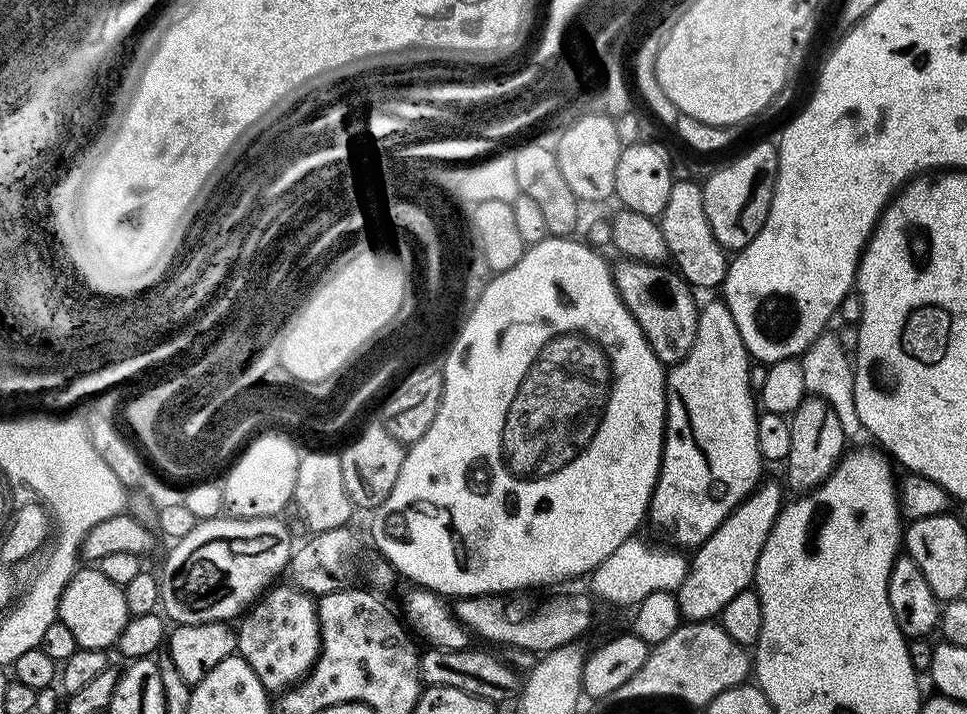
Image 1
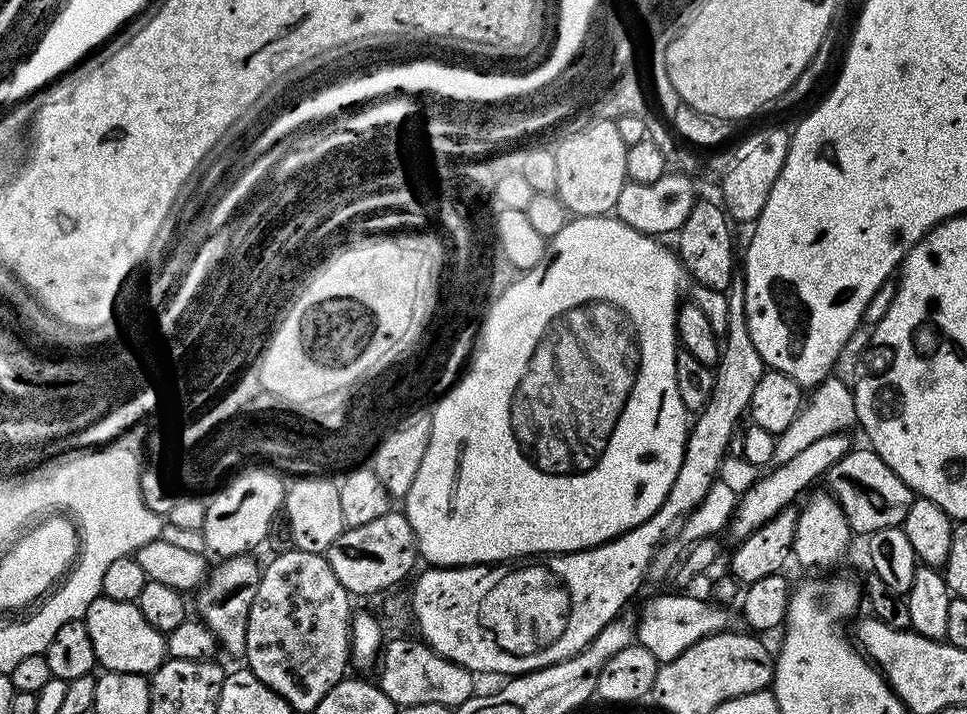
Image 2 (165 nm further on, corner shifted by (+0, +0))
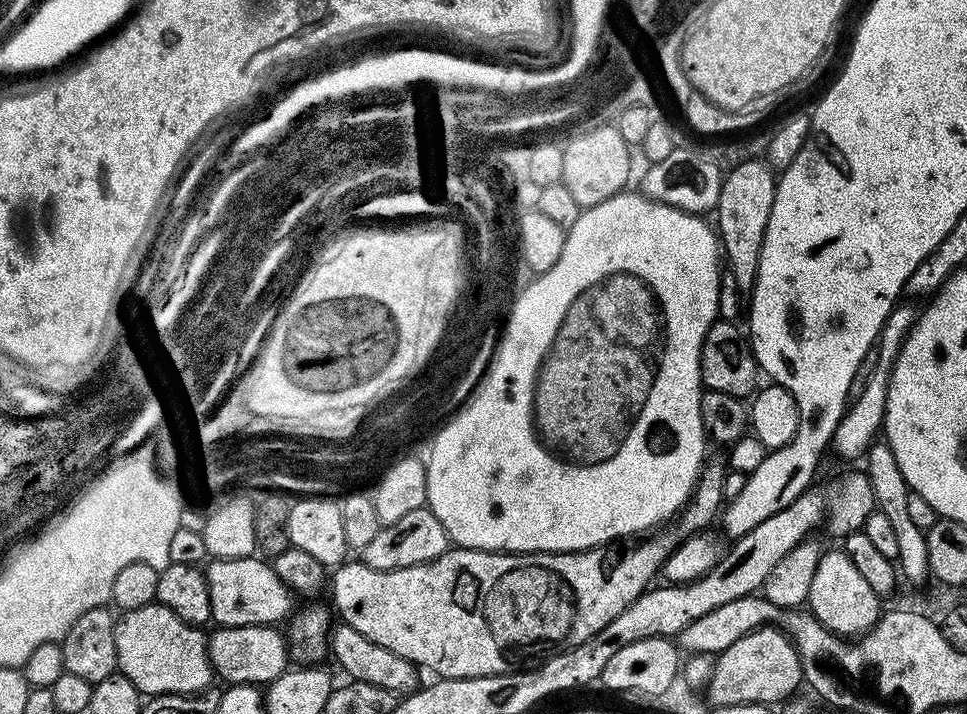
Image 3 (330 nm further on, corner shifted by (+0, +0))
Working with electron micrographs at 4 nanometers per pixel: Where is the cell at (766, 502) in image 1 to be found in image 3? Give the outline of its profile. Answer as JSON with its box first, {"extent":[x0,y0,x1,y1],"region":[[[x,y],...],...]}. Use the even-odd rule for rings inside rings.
{"extent":[831,302,918,456],"region":[[[908,302],[897,303],[892,313],[886,318],[886,322],[880,331],[880,338],[875,348],[878,352],[878,364],[874,367],[874,374],[867,379],[867,385],[862,396],[851,401],[850,407],[845,411],[842,422],[838,422],[838,430],[834,434],[831,447],[836,448],[840,456],[860,456],[867,453],[868,448],[877,439],[878,433],[884,427],[884,411],[886,410],[886,394],[888,393],[888,383],[894,362],[898,358],[900,348],[904,344],[904,339],[908,336],[908,331],[916,324],[918,315],[917,309],[912,309],[913,305]]]}

